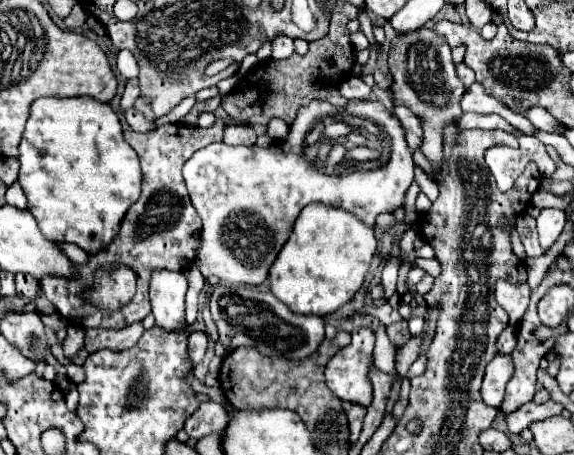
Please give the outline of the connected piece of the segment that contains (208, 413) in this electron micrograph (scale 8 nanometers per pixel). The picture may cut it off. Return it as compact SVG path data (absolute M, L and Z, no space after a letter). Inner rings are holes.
M204 401L200 403L198 411L194 411L186 423L184 423L184 431L192 437L192 439L202 439L210 433L218 433L222 431L222 427L226 427L228 423L228 413L222 405L216 405L212 401Z

